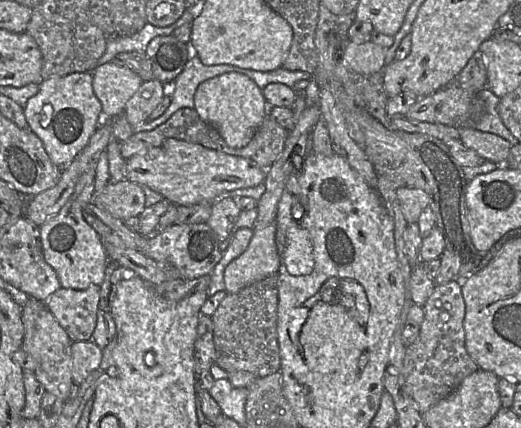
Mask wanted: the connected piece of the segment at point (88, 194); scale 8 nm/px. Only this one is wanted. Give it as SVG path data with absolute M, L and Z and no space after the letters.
M96 169L85 171L78 179L75 191L60 211L40 226L44 260L56 272L62 288L85 290L90 285L101 286L109 261L98 233L84 220L83 208L94 199Z

